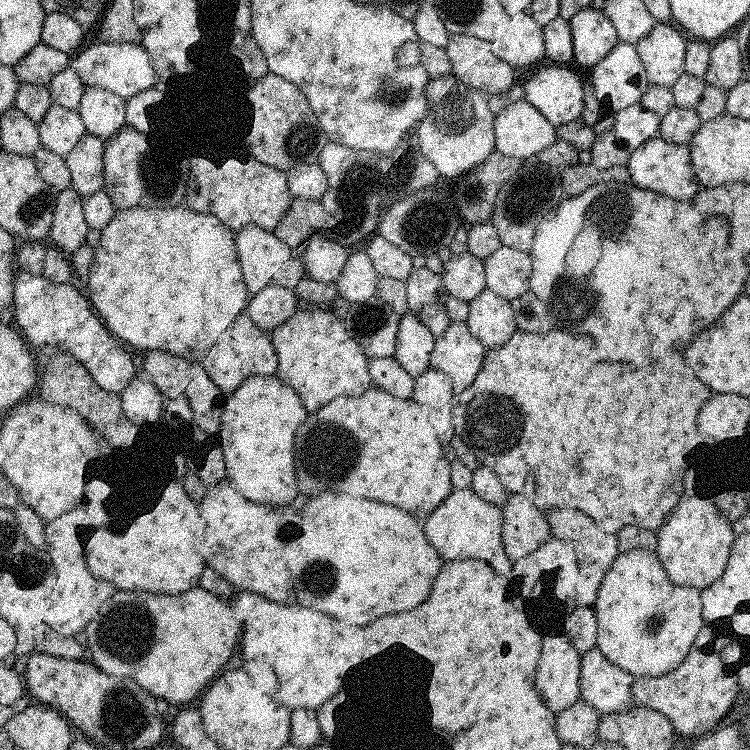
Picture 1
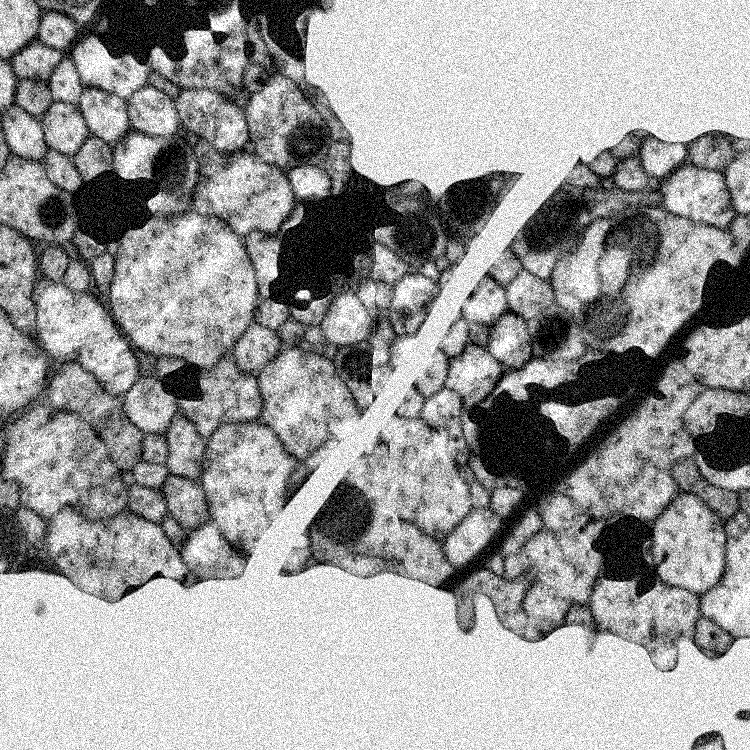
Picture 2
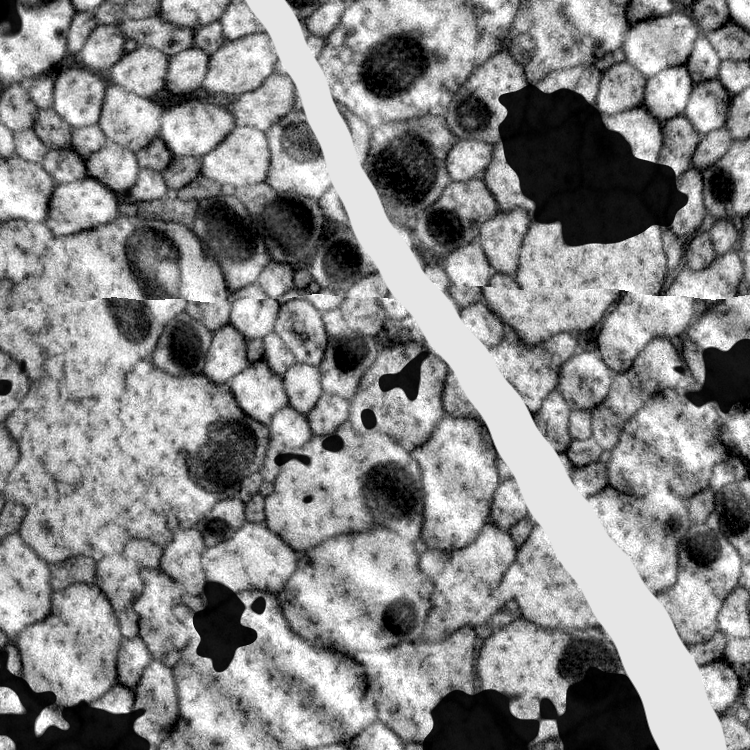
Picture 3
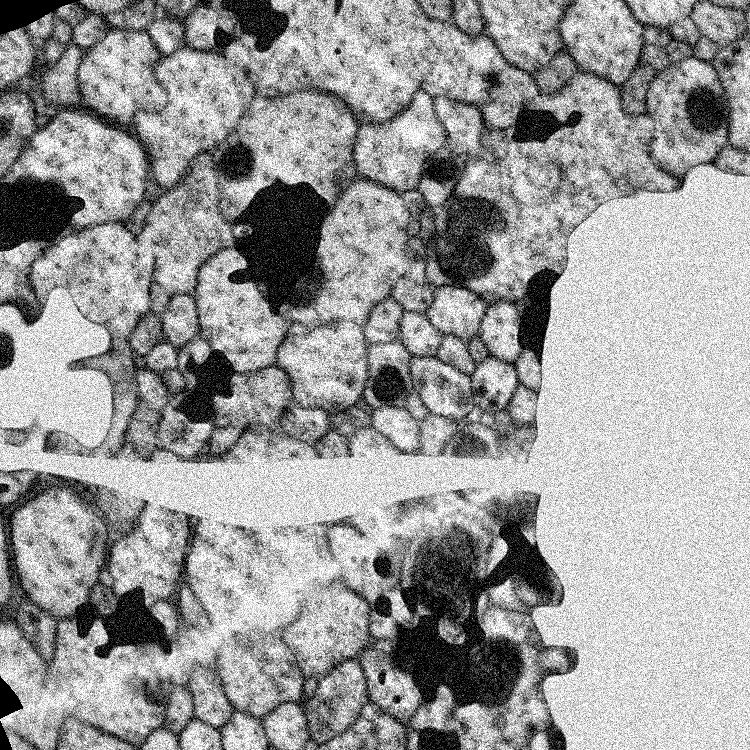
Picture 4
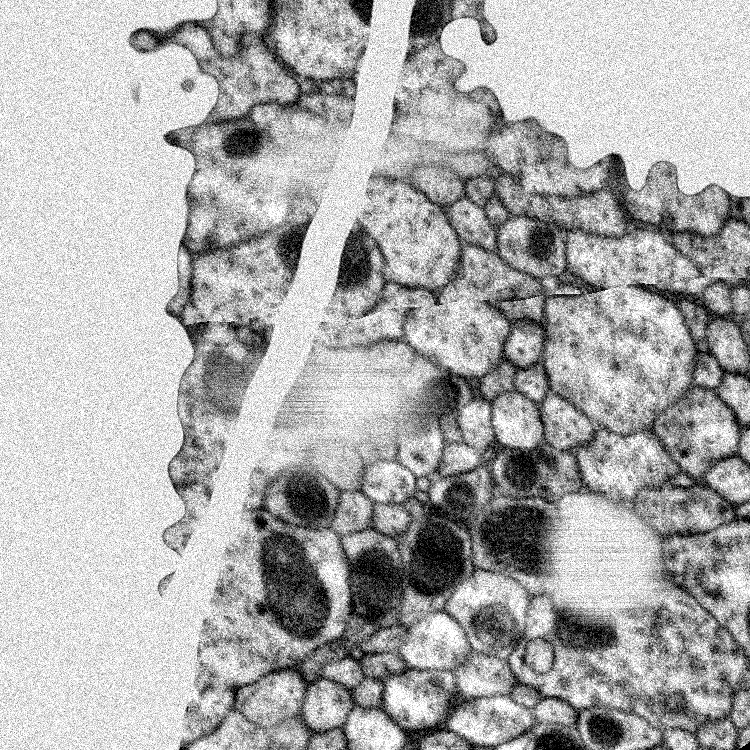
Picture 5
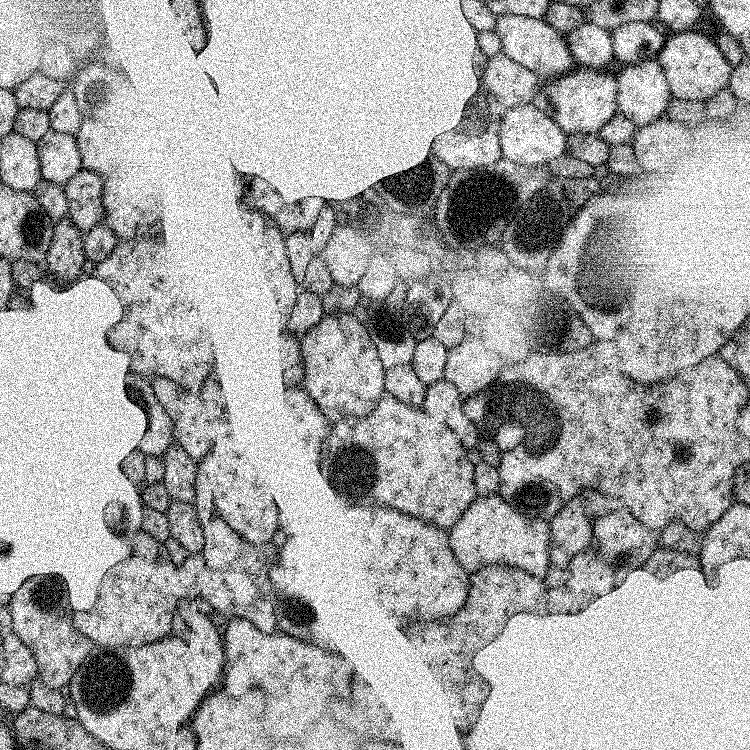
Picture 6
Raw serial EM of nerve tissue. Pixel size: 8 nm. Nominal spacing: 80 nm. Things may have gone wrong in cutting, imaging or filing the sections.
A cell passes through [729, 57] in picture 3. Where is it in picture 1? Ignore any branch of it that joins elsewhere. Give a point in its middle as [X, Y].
[44, 64]

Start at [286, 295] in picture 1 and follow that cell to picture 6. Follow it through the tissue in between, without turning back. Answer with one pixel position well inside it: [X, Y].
[304, 312]

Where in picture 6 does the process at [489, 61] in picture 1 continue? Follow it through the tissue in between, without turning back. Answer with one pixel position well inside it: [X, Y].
[515, 85]

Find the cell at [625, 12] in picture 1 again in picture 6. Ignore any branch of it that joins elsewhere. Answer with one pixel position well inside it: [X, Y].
[677, 9]

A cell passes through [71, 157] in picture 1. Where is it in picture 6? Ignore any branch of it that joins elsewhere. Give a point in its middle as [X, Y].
[86, 190]

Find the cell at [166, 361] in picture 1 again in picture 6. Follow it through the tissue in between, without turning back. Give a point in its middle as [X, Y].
[199, 421]

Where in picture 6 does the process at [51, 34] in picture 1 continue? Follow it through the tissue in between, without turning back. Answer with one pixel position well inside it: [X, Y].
[58, 62]

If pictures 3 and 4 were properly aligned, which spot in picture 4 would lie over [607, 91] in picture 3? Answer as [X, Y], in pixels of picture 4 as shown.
[296, 723]

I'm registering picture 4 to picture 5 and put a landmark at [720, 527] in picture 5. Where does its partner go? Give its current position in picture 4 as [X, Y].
[335, 738]

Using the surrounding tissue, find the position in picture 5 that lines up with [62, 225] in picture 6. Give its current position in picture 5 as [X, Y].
[742, 364]

